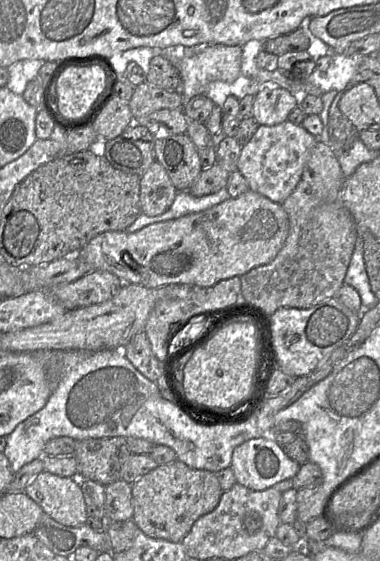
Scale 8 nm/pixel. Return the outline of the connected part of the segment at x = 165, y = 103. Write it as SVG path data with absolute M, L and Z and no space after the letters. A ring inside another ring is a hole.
M147 81L135 86L129 100L133 117L142 117L160 109L175 109L182 106L183 99L180 92L161 89Z

